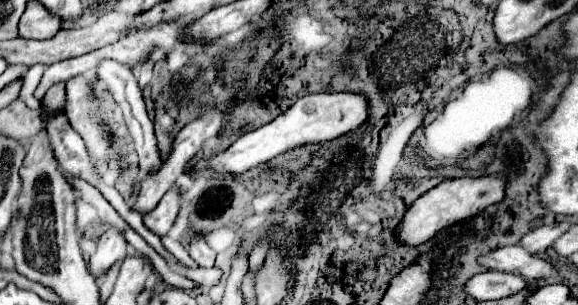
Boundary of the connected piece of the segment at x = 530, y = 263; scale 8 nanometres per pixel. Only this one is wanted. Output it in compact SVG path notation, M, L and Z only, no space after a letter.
M518 245L510 247L498 247L482 257L478 257L478 263L484 269L492 271L504 271L504 273L516 273L528 279L540 279L540 277L550 277L554 273L554 267L540 259L538 255L526 253Z

